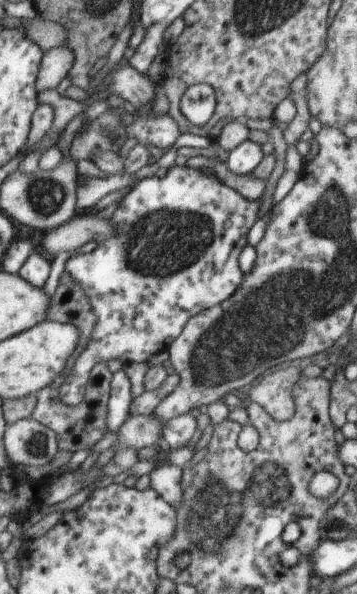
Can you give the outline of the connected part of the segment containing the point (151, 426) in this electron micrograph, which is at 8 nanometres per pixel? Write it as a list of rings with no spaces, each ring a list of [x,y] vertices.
[[[155,414],[148,417],[131,416],[118,429],[118,442],[115,451],[126,447],[140,450],[142,447],[153,445],[161,440],[163,427],[164,423],[158,420]]]

